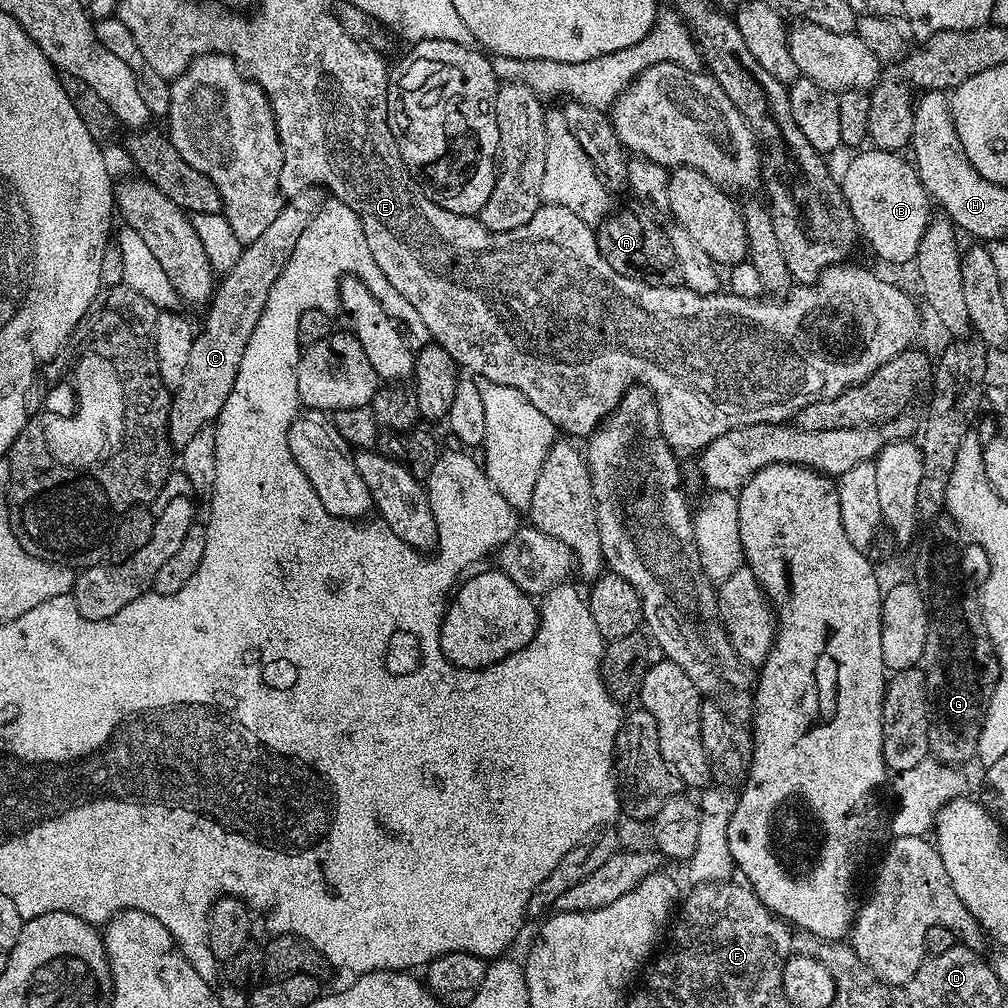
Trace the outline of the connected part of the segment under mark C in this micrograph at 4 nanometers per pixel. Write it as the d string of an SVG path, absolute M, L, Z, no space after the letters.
M317 186L298 190L298 194L287 197L283 210L270 222L265 230L254 242L243 245L238 262L229 272L223 273L222 279L215 285L211 301L207 305L208 317L204 320L204 329L193 335L188 346L188 361L186 374L182 374L182 382L171 393L170 414L168 415L168 441L173 449L179 450L194 438L203 428L209 427L216 416L226 406L226 398L230 398L230 390L234 390L234 378L238 374L238 366L242 366L242 354L246 354L246 342L250 342L250 334L254 334L254 326L258 326L258 318L262 318L262 310L266 310L266 298L270 298L270 286L278 282L278 274L290 262L290 254L294 254L294 246L298 246L298 238L302 238L302 230L314 222L318 210L322 210L326 192L323 187Z

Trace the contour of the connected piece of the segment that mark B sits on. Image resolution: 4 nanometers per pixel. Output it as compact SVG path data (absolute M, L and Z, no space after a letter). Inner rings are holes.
M875 146L869 149L869 152L857 151L853 155L857 156L844 168L844 180L842 176L839 181L844 200L850 206L850 214L856 220L862 240L872 247L877 261L915 261L919 242L923 240L923 235L926 234L934 216L928 191L922 186L915 167L907 159L904 161L903 155L884 152Z

